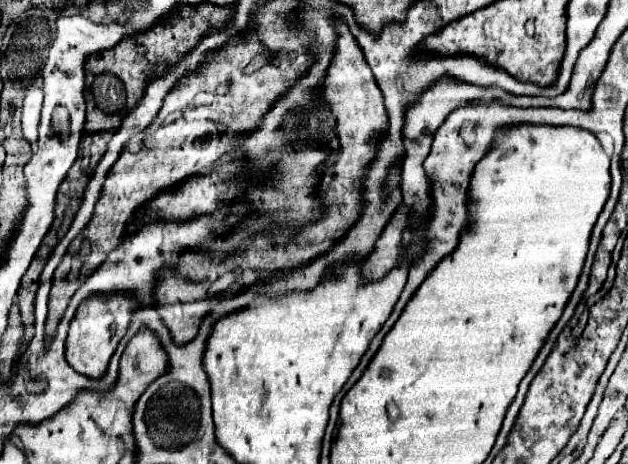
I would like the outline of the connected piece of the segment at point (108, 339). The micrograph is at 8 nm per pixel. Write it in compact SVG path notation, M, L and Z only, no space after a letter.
M121 292L109 294L109 296L89 296L81 308L77 308L67 336L67 362L71 366L89 376L89 378L101 378L107 370L109 358L115 352L119 340L125 336L131 318L139 312L139 300L127 298Z

